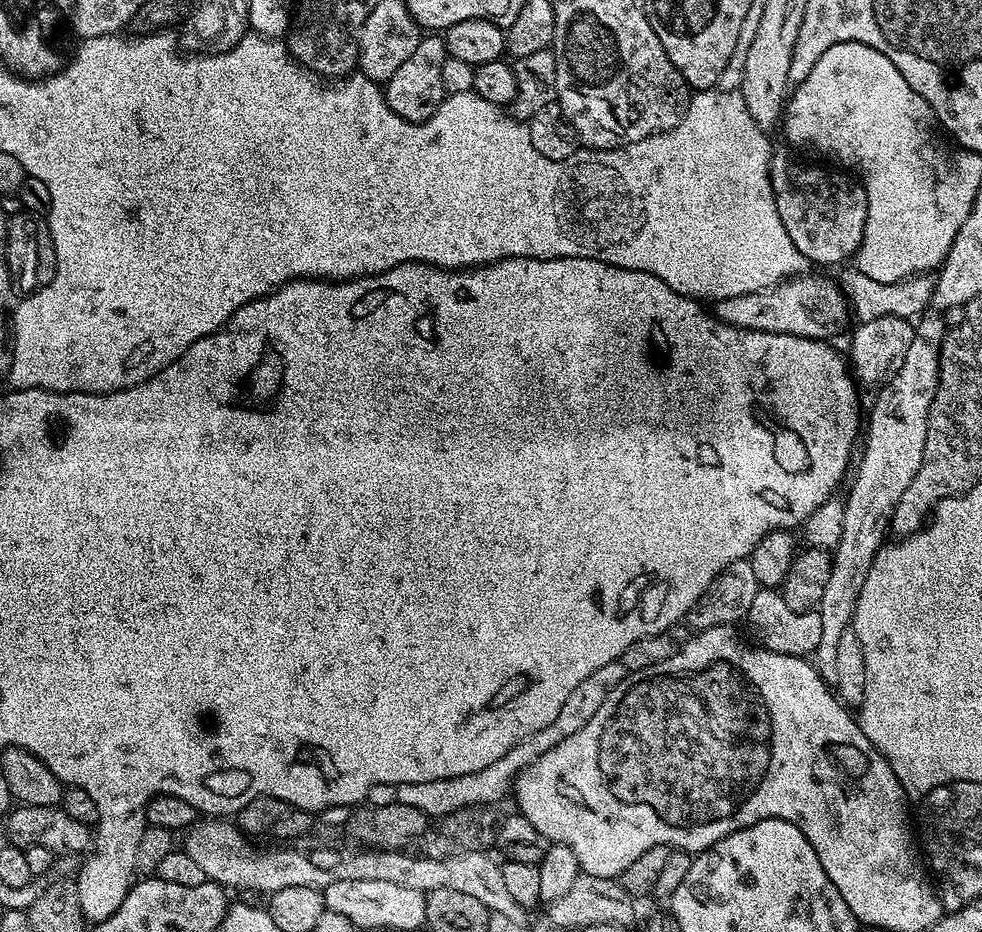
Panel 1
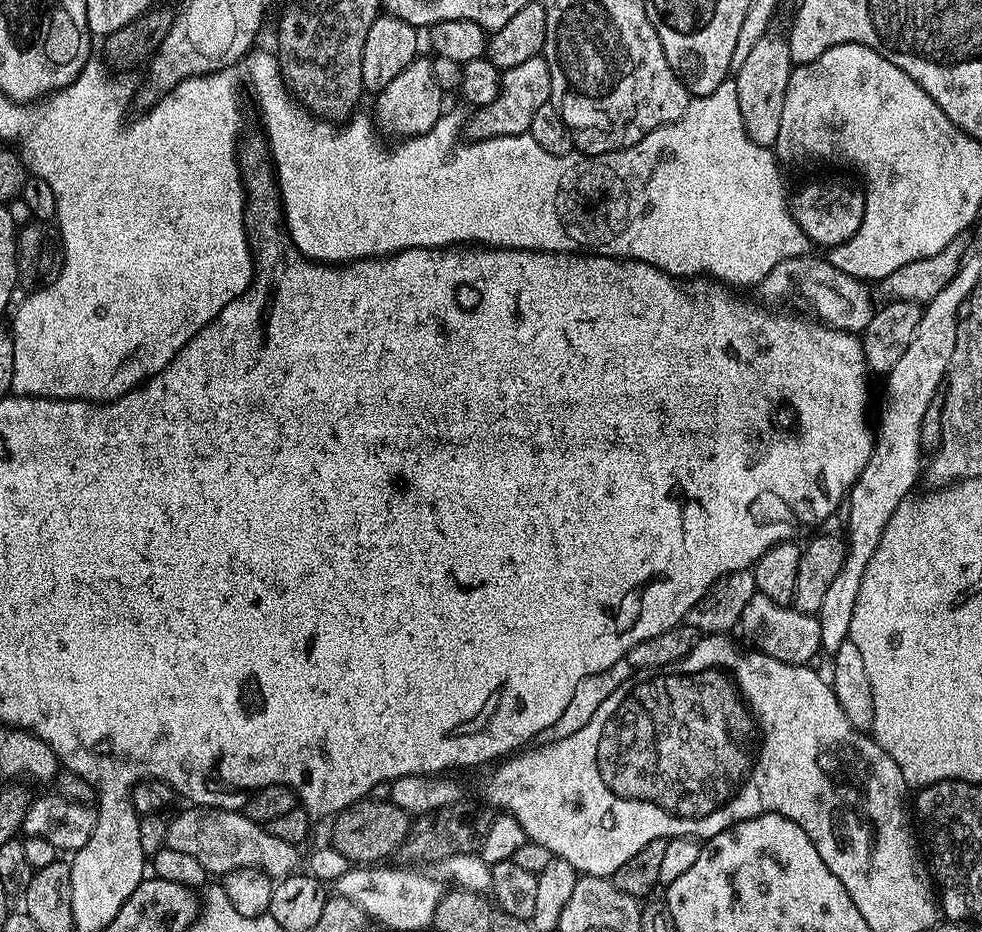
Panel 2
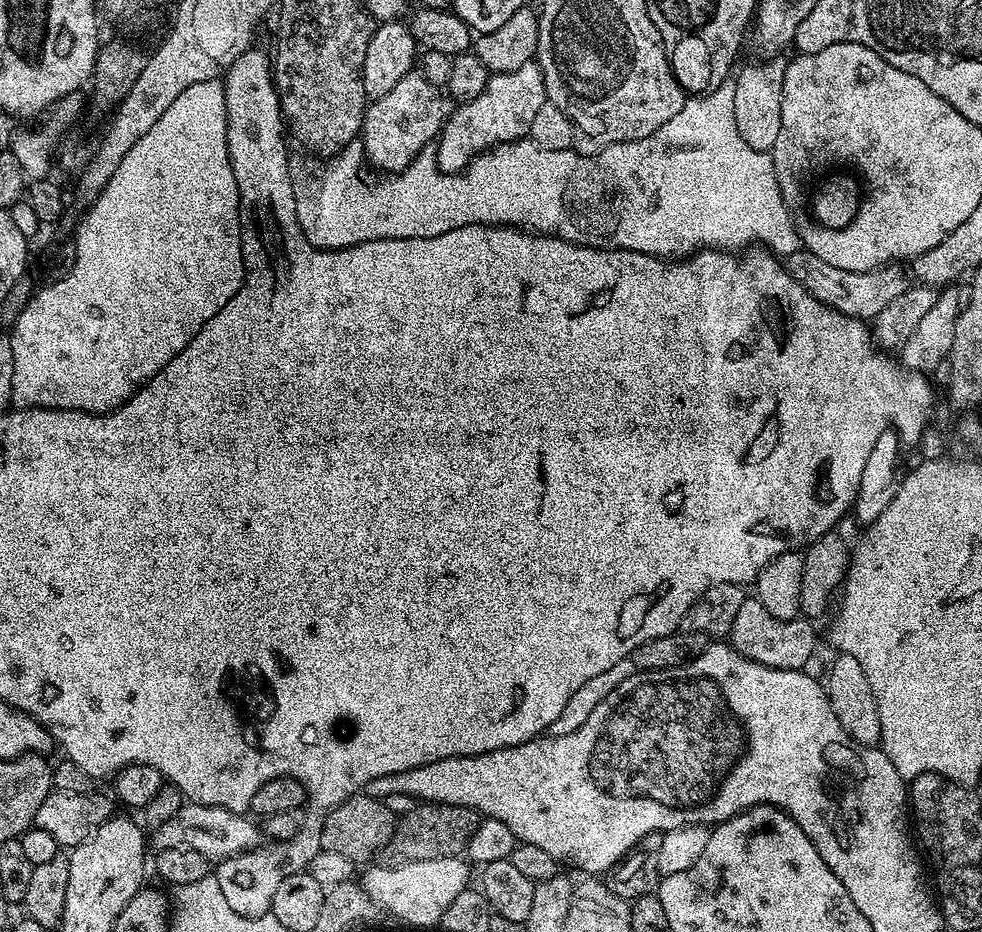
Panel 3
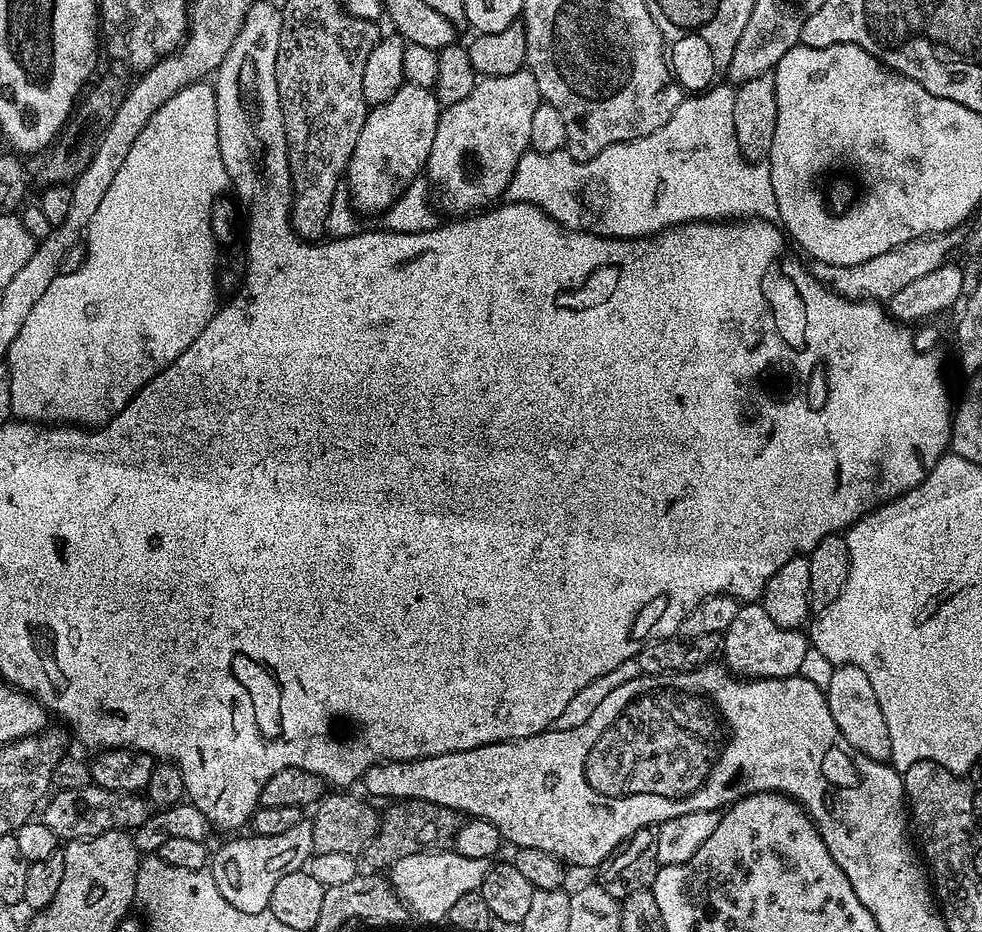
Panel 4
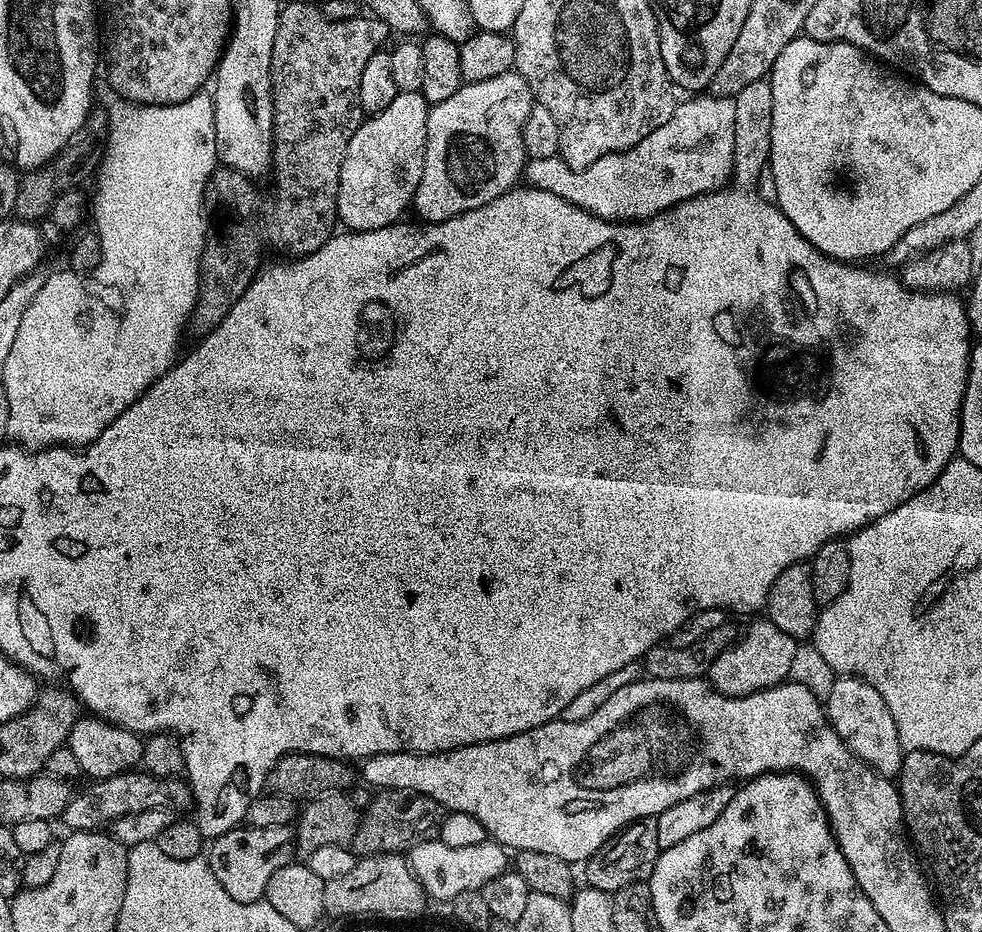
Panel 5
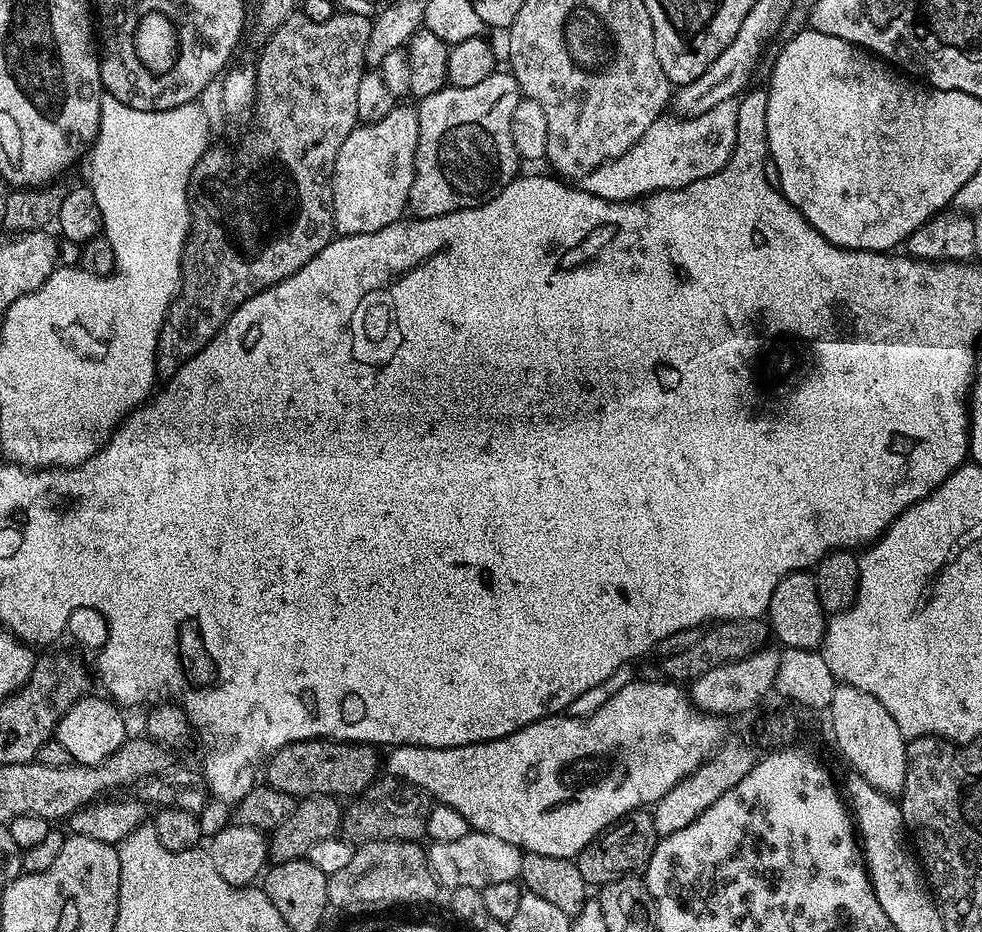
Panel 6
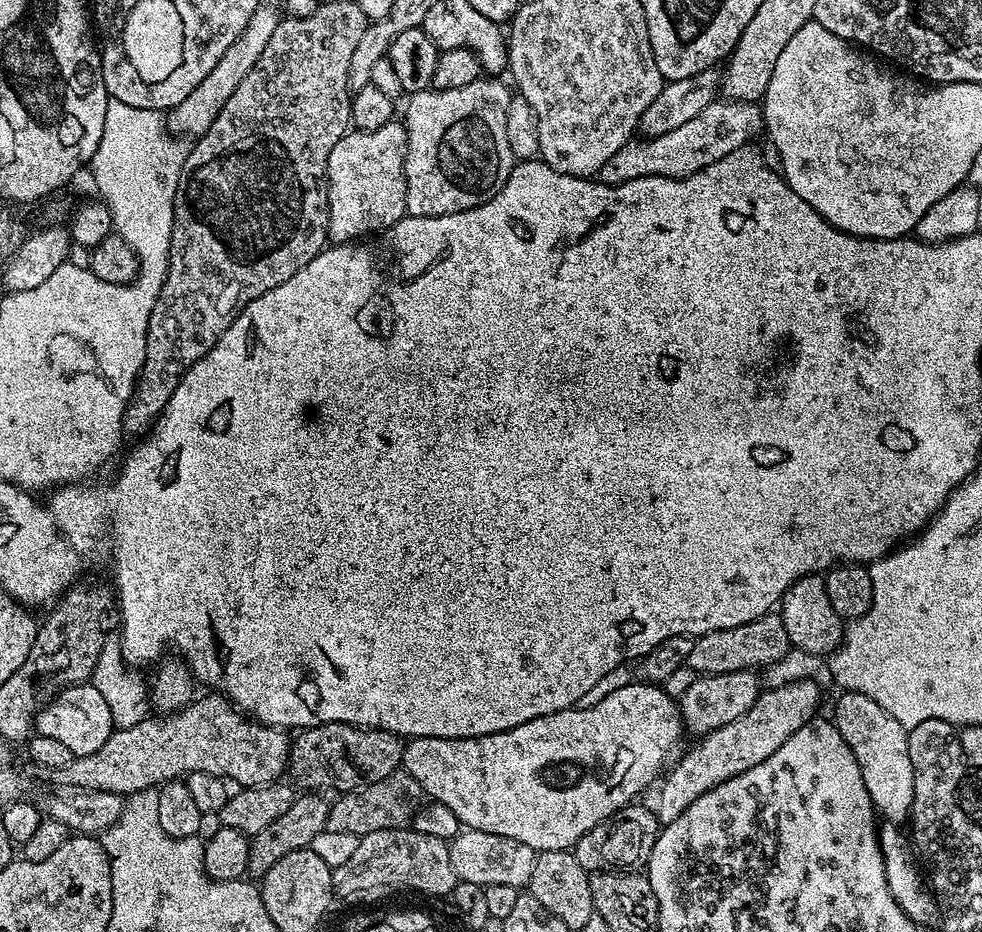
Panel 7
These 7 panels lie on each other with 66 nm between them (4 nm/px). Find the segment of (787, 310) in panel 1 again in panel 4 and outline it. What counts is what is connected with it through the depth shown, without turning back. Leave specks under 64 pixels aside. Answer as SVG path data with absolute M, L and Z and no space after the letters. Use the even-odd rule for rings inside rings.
M960 230L945 232L939 236L920 236L916 240L907 240L902 246L890 249L886 254L878 254L878 258L870 258L870 262L862 262L858 266L830 266L826 262L815 262L810 271L821 284L845 296L853 302L887 302L898 294L898 290L906 290L914 278L922 278L922 274L930 274L930 270L939 268L949 259L948 256L960 243L965 243L966 236Z

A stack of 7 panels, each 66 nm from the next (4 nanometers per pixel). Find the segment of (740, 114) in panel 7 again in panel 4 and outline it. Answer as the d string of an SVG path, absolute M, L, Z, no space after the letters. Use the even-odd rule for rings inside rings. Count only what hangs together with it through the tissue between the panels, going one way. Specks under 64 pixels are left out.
M717 83L707 92L681 99L670 122L654 130L654 134L606 146L606 150L589 160L575 160L566 150L529 150L508 183L507 199L518 204L535 204L559 224L593 232L595 236L610 236L613 240L639 240L681 224L716 222L721 218L772 220L777 211L770 170L767 163L747 160L742 154L740 135L734 130L735 101L736 88Z

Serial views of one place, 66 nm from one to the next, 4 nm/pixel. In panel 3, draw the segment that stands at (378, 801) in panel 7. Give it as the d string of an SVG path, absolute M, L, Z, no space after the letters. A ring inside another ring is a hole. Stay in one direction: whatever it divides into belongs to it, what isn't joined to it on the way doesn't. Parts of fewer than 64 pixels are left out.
M417 803L415 808L397 819L390 842L386 842L386 846L378 853L379 863L393 868L399 864L426 862L430 858L450 858L467 853L470 838L474 830L478 830L481 819L480 813L466 806Z

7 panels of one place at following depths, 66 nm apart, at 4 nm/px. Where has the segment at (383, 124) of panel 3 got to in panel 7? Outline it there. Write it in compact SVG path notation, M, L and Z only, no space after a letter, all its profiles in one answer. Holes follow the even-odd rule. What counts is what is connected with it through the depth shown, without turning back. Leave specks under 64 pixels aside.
M399 119L378 126L378 130L344 133L328 159L328 238L332 244L347 244L371 237L394 226L407 213L406 206L406 130Z

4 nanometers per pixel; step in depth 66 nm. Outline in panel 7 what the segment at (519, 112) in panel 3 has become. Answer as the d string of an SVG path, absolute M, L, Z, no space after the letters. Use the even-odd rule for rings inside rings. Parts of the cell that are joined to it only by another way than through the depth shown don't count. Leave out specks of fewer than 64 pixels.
M481 78L459 90L425 90L407 97L402 123L406 130L406 206L410 216L458 214L474 206L482 206L510 178L514 157L506 138L506 110L514 95L513 89L500 78Z

